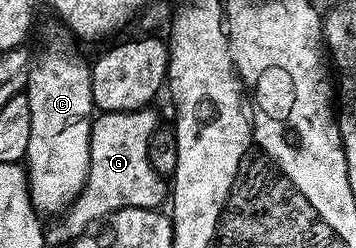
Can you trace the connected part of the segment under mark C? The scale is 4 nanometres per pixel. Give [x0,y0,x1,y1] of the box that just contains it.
[25,22,96,217]

